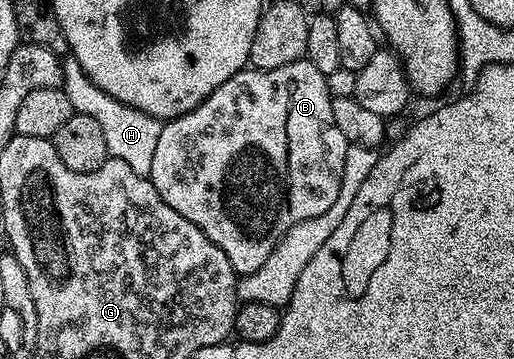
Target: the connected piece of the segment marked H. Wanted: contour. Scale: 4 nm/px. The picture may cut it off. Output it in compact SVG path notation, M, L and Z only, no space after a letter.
M66 56L62 60L64 79L62 89L71 101L74 112L89 114L102 128L106 136L108 153L110 157L123 160L137 175L148 177L151 171L152 158L155 155L156 144L159 141L159 131L162 122L137 108L119 103L111 95L107 95L99 86L82 71L79 61L73 56Z

